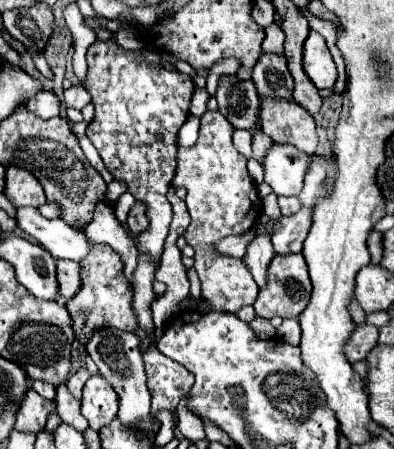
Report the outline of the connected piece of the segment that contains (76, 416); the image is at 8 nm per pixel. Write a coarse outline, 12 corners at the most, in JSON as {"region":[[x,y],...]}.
{"region":[[57,387],[57,413],[79,431],[89,427],[79,411],[79,401],[67,391]]}

